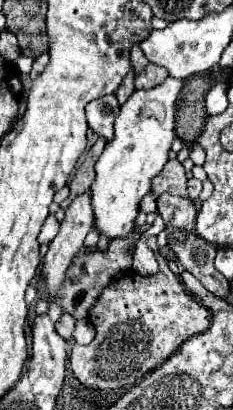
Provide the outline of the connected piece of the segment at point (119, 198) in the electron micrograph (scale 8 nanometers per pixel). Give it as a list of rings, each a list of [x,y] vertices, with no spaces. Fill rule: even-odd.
[[[166,79],[160,87],[138,89],[120,107],[120,115],[114,121],[114,139],[106,145],[104,153],[96,161],[96,177],[92,183],[92,207],[94,229],[98,235],[122,239],[136,229],[136,217],[142,197],[150,191],[152,179],[160,175],[168,161],[170,143],[174,133],[176,99],[184,87],[180,79]]]

